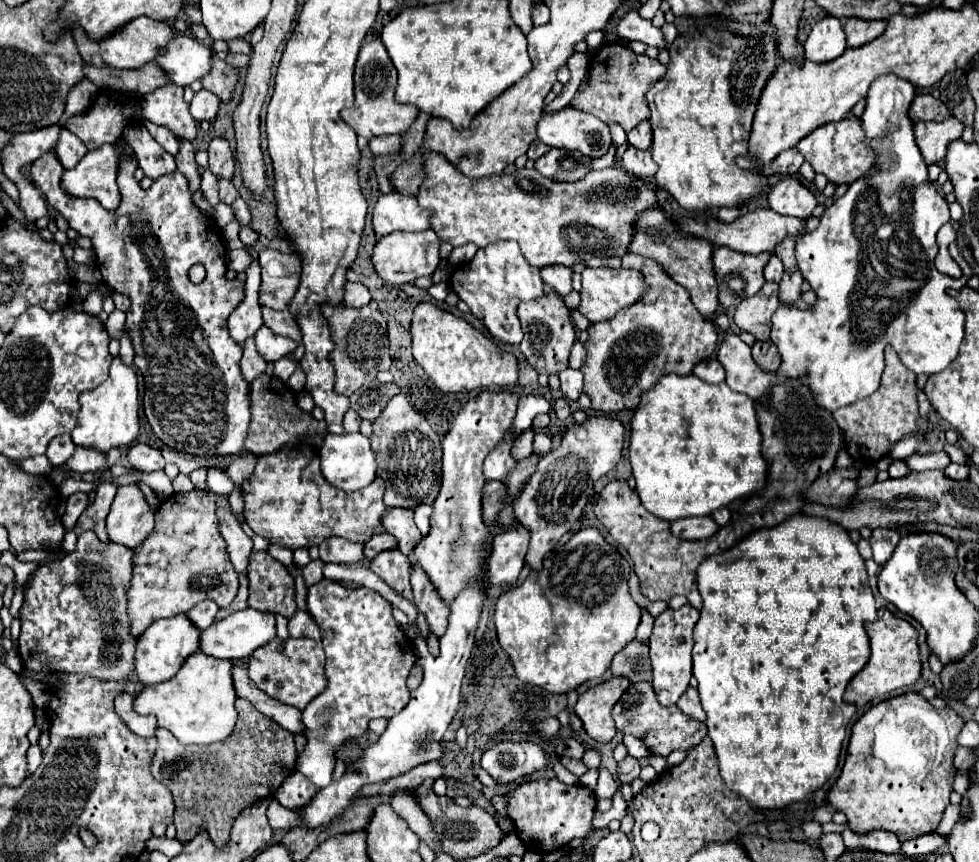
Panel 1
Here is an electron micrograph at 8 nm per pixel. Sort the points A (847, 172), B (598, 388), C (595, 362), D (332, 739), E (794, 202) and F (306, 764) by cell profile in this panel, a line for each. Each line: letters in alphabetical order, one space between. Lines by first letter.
A
B C
D F
E

